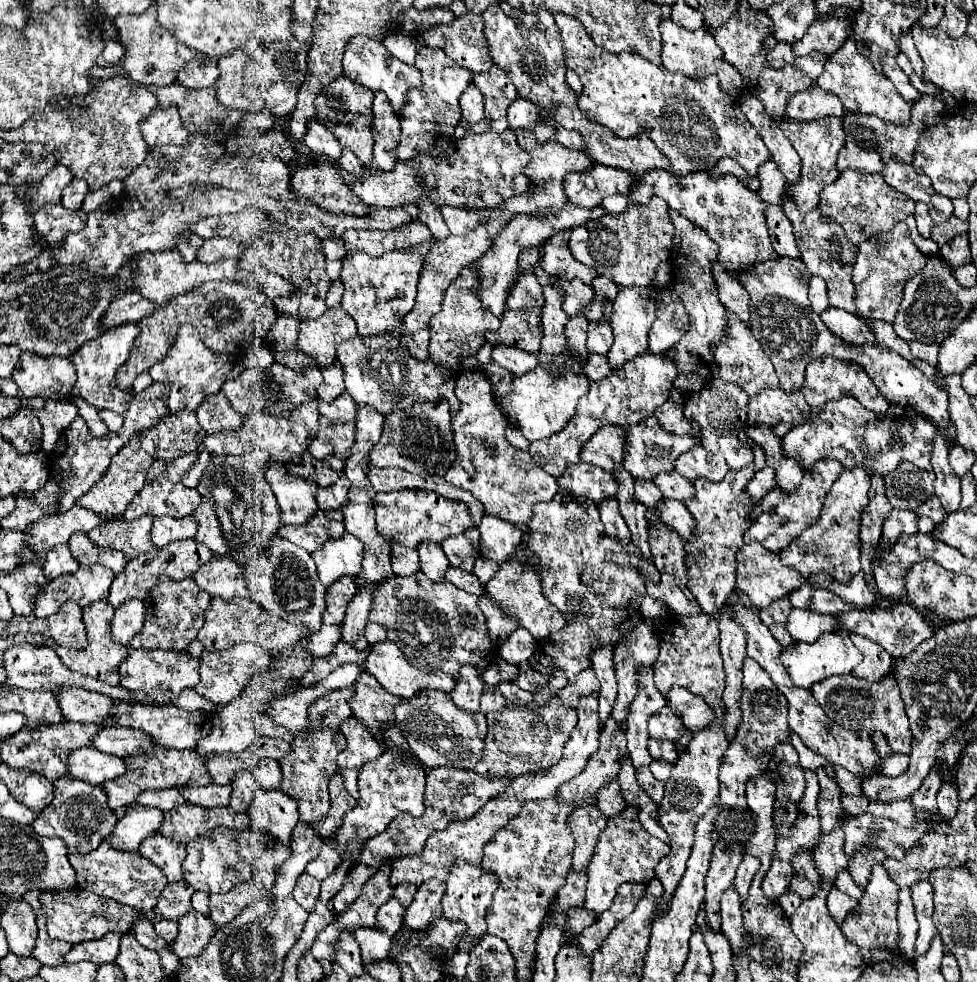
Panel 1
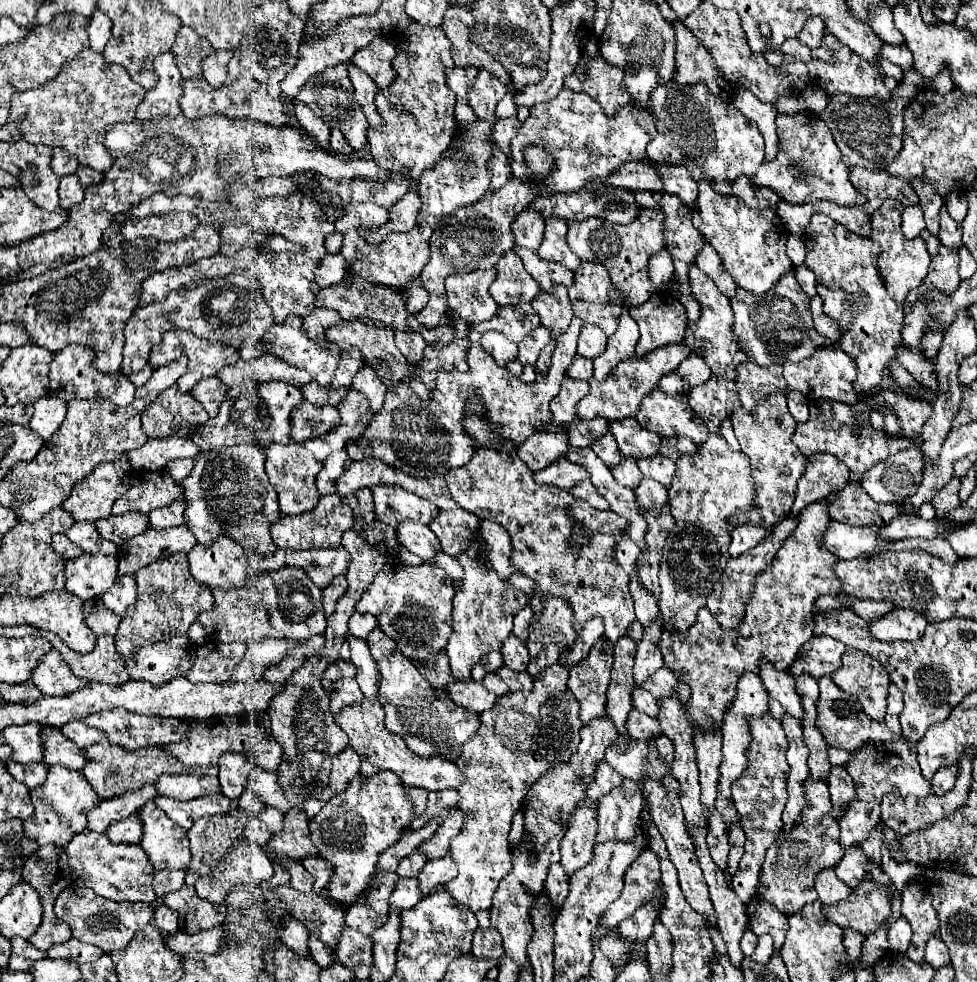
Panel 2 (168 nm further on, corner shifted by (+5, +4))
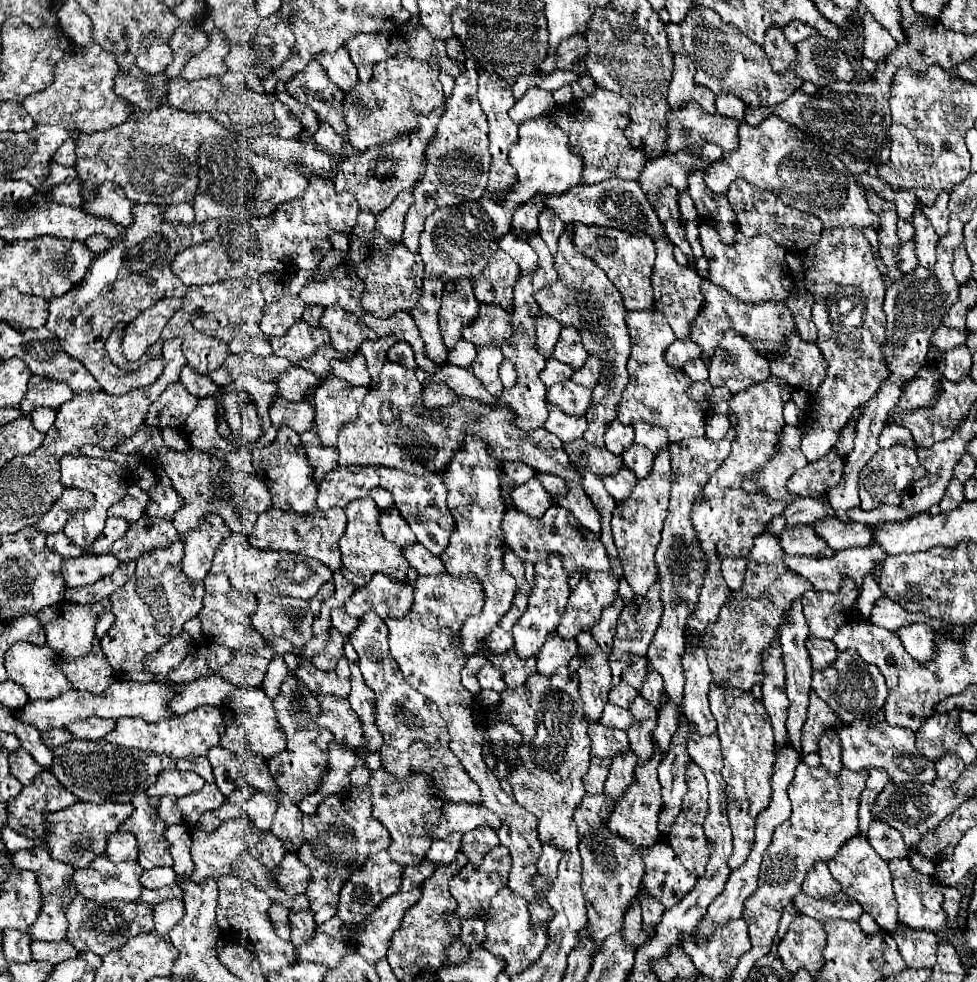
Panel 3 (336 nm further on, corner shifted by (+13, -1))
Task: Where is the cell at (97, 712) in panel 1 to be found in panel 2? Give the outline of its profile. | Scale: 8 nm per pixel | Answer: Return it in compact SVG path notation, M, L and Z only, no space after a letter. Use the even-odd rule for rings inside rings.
M51 649L49 653L43 655L41 663L33 669L31 681L37 685L37 689L41 689L43 695L51 695L51 697L73 693L81 685L89 683L89 681L73 675L69 665L61 659L59 651L55 651L55 649Z

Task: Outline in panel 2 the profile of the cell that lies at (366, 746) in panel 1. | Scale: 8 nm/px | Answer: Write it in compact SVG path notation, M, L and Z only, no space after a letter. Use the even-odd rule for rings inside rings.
M341 679L333 683L333 697L331 697L331 711L337 713L341 707L345 705L353 705L353 703L361 703L363 701L363 693L357 685L355 679Z

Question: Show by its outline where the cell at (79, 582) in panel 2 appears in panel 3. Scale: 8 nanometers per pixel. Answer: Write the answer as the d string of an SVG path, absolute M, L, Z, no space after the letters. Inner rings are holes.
M111 552L101 554L101 556L83 554L79 558L63 560L61 574L63 574L67 588L83 588L109 576L117 566L119 562Z

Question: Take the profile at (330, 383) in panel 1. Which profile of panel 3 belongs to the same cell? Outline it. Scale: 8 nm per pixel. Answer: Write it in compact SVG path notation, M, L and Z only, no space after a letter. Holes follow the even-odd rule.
M361 354L353 356L351 360L331 360L331 374L347 380L353 386L369 386L369 372L365 370L365 358Z

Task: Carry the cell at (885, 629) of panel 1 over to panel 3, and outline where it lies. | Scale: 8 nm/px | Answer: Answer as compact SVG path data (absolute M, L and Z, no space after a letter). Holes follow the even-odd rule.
M913 622L911 626L903 626L897 630L905 650L921 662L933 658L933 628L925 622Z

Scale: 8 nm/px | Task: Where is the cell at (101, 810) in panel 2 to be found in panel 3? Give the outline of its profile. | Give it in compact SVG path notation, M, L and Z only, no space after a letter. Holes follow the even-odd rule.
M75 802L73 806L49 814L45 822L49 822L49 834L45 838L51 854L55 860L73 864L77 868L89 866L97 854L105 854L105 840L107 834L117 832L119 826L133 814L133 804L121 804L121 802Z

